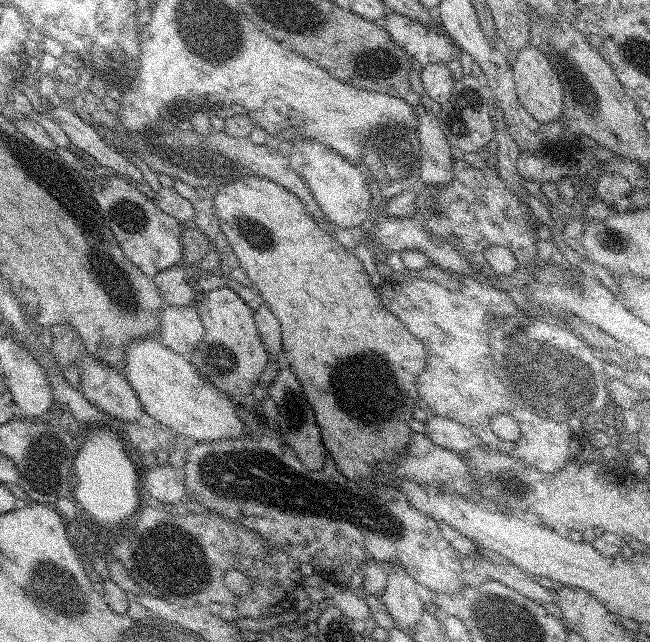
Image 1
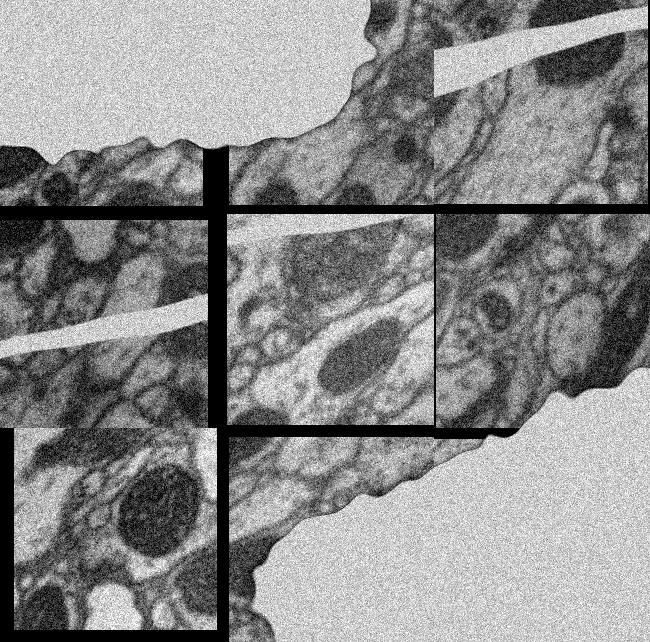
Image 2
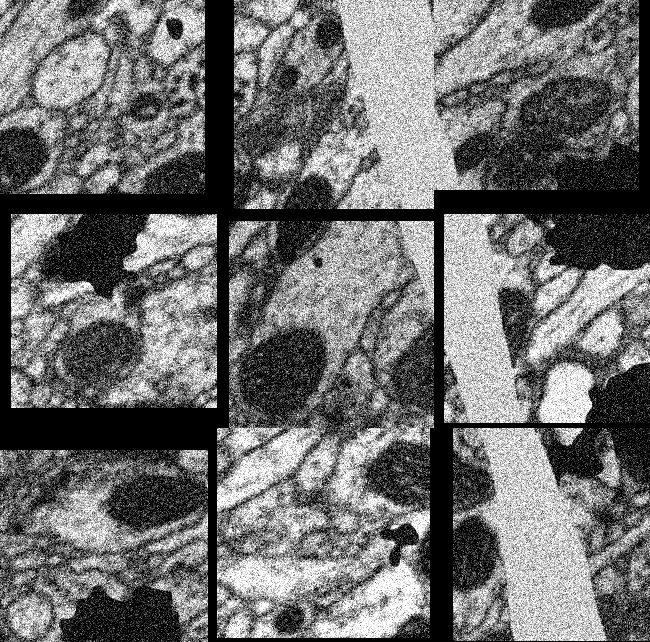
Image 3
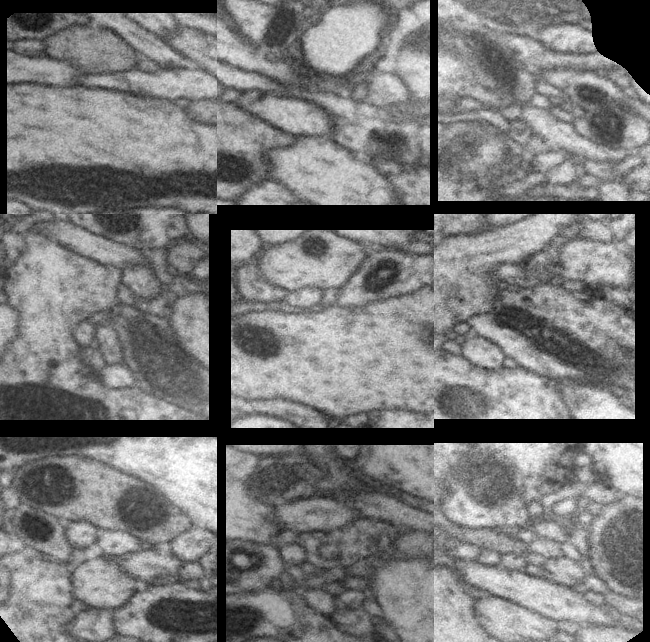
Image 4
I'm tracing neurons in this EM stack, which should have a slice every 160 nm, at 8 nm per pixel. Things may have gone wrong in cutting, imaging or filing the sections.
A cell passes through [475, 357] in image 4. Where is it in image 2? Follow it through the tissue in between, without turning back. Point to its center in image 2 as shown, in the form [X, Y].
[188, 178]

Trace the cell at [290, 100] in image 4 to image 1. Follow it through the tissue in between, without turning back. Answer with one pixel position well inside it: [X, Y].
[106, 390]

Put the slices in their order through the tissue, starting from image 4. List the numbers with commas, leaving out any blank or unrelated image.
4, 1, 2, 3

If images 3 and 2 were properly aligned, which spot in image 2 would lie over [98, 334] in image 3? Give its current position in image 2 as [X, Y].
[332, 279]

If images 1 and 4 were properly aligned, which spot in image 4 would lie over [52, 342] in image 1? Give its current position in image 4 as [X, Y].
[184, 101]

